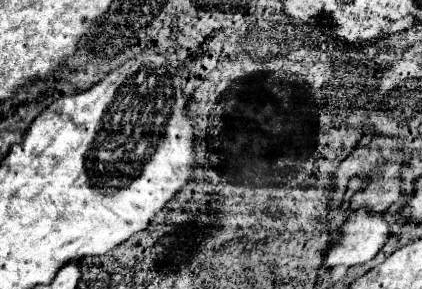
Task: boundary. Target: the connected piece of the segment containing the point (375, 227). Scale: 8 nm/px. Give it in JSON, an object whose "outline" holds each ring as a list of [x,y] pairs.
{"outline":[[[366,207],[348,215],[338,235],[330,239],[332,247],[324,255],[324,267],[362,265],[376,257],[390,235],[384,213],[372,213]]]}

